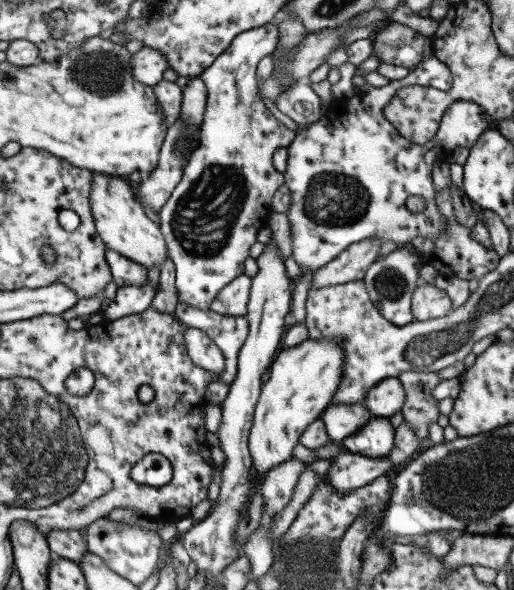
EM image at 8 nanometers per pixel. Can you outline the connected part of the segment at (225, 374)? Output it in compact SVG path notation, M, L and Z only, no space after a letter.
M176 302L174 318L186 327L196 327L221 350L224 370L216 377L224 384L232 383L236 375L237 354L247 338L247 321L243 316L222 315L210 310L194 310L184 302Z

